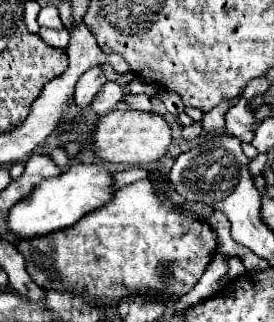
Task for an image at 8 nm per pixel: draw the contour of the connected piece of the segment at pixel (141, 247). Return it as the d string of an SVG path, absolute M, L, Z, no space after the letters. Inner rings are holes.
M137 180L129 186L119 188L105 206L85 214L73 226L47 236L21 240L17 244L17 249L25 258L29 276L39 278L41 288L77 290L77 292L87 290L89 294L95 294L101 300L101 304L111 306L129 294L137 294L149 288L167 290L171 296L187 294L203 276L205 266L211 262L213 254L217 252L217 238L213 236L213 230L205 222L191 216L181 216L169 206L169 202L161 204L153 194L153 186L149 180ZM161 264L167 264L173 268L173 280L169 284L163 284L157 274L157 266Z

